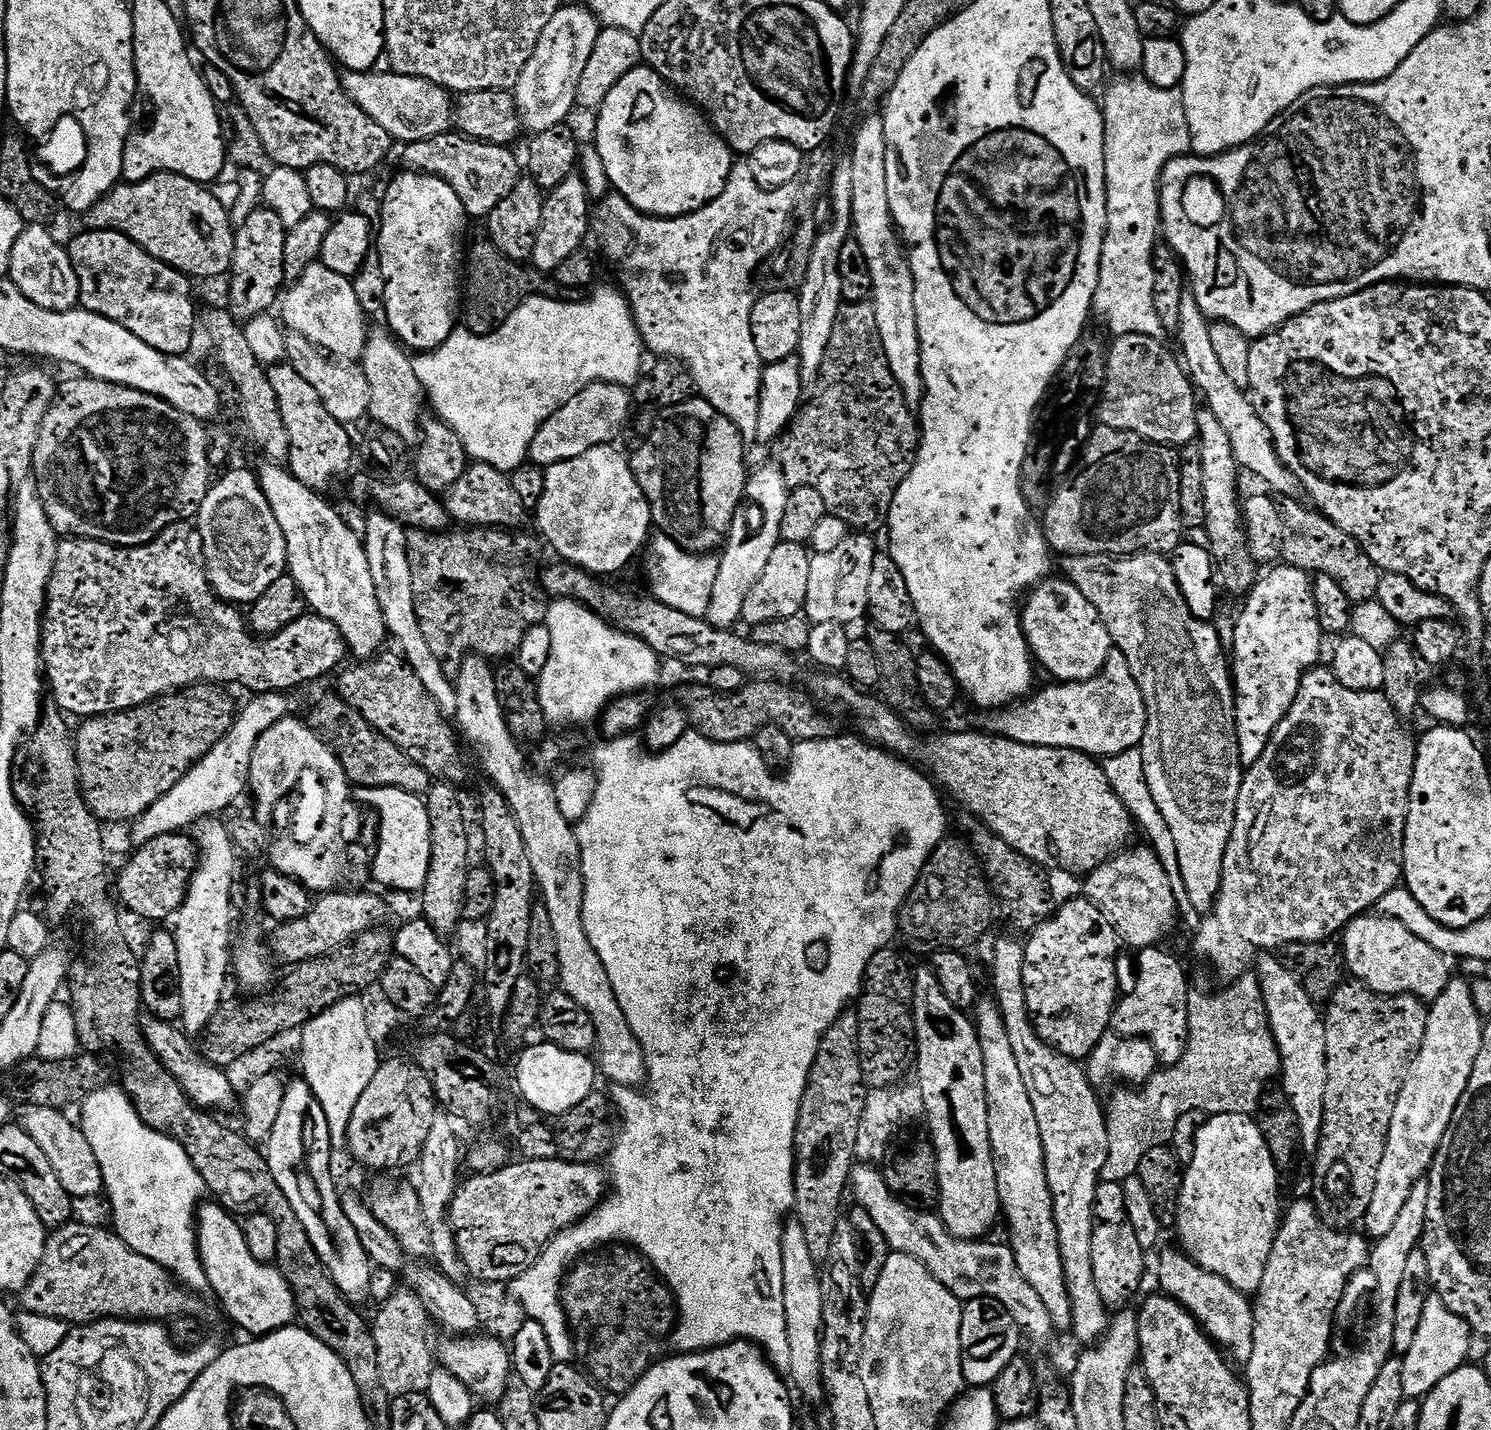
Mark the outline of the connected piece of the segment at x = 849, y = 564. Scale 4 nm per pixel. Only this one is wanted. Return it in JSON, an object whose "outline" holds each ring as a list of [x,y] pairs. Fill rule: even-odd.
{"outline":[[[848,534],[845,540],[840,540],[829,552],[815,553],[810,562],[810,583],[806,589],[806,602],[803,615],[809,616],[812,624],[822,622],[838,622],[845,626],[852,626],[855,620],[865,619],[868,599],[870,598],[870,574],[874,572],[874,558],[878,555],[878,548],[868,534]]]}

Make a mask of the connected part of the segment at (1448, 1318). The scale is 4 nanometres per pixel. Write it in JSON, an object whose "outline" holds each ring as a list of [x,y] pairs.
{"outline":[[[1429,1295],[1426,1306],[1422,1310],[1422,1320],[1418,1326],[1418,1334],[1414,1337],[1414,1346],[1403,1356],[1402,1390],[1405,1397],[1423,1398],[1446,1378],[1446,1374],[1454,1374],[1454,1370],[1464,1367],[1469,1359],[1468,1351],[1472,1348],[1474,1333],[1466,1321],[1458,1318],[1447,1308],[1439,1296]]]}

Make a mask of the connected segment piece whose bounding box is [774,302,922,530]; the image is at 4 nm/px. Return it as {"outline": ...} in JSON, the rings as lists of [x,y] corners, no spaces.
{"outline":[[[841,303],[814,391],[812,401],[801,407],[775,441],[775,463],[780,465],[789,489],[818,490],[829,513],[849,524],[852,527],[849,529],[872,530],[868,528],[879,524],[881,527],[894,506],[895,491],[916,465],[922,433],[913,409],[908,407],[894,374],[890,374],[890,362],[886,362],[886,350],[882,350],[882,338],[878,338],[878,318],[874,318],[872,303]]]}

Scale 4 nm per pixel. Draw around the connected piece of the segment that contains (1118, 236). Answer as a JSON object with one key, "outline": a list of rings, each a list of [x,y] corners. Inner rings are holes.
{"outline":[[[1116,78],[1112,85],[1107,85],[1108,93],[1102,99],[1102,111],[1104,114],[1104,153],[1106,154],[1106,218],[1108,225],[1104,231],[1104,245],[1102,246],[1102,258],[1100,259],[1100,273],[1098,274],[1098,286],[1092,299],[1092,312],[1100,315],[1100,320],[1112,331],[1113,337],[1125,336],[1126,334],[1142,334],[1146,338],[1164,342],[1169,339],[1169,334],[1162,326],[1157,311],[1154,310],[1154,269],[1151,266],[1152,254],[1158,243],[1158,233],[1161,231],[1160,223],[1160,176],[1170,160],[1178,156],[1187,156],[1192,152],[1192,139],[1190,138],[1190,126],[1186,122],[1186,106],[1184,105],[1184,94],[1179,87],[1160,89],[1144,78]]]}

